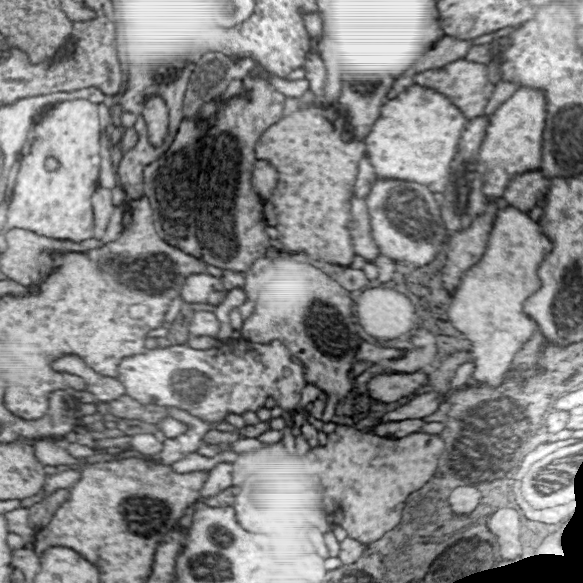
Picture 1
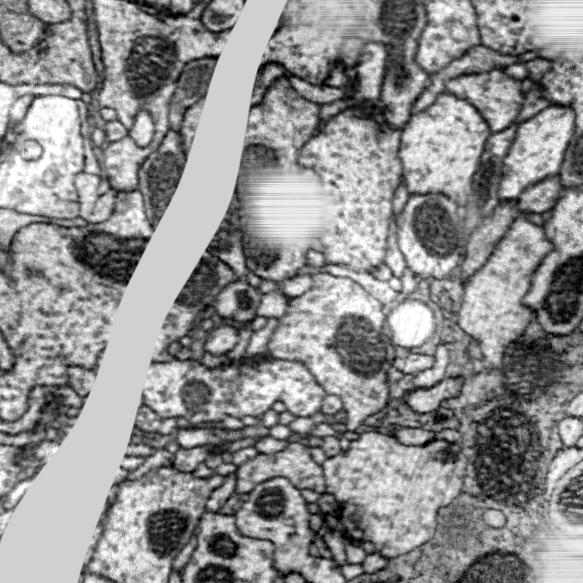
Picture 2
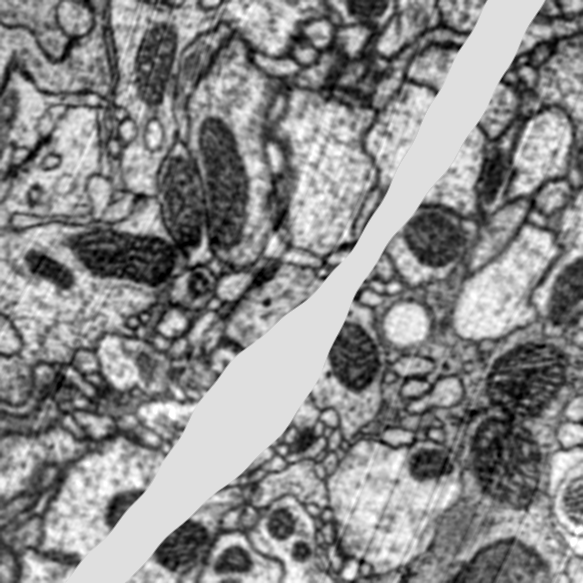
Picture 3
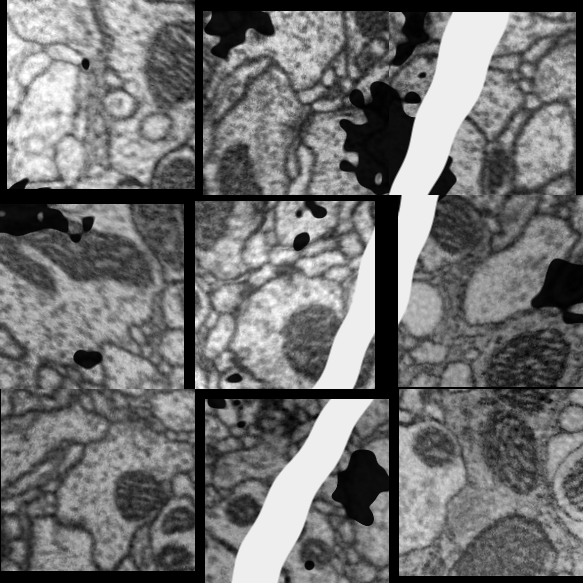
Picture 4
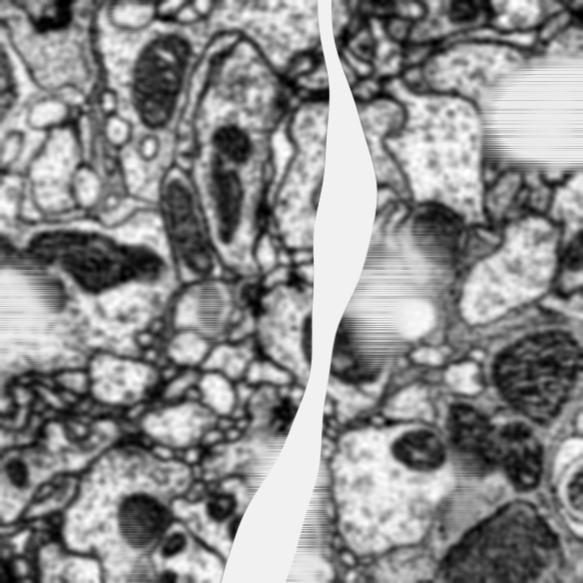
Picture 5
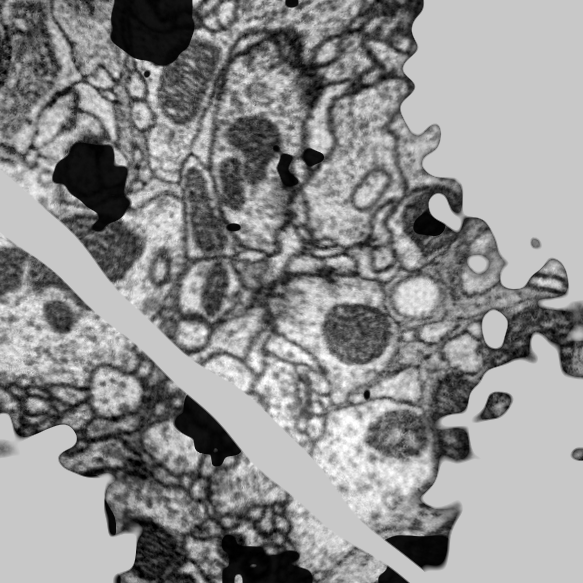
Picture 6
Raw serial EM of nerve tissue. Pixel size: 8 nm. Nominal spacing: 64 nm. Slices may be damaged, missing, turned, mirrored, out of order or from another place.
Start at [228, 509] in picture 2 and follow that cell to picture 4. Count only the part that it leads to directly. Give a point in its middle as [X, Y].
[210, 497]

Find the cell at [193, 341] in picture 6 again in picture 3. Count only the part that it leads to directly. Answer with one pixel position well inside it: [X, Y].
[173, 324]

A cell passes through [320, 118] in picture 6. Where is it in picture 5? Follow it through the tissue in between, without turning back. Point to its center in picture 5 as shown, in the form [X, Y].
[283, 150]

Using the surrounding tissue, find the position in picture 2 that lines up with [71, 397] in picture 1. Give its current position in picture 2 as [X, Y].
[56, 395]

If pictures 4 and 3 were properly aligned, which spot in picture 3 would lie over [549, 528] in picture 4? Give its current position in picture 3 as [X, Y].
[549, 540]

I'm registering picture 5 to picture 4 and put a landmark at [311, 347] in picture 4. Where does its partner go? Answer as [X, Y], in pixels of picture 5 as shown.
[347, 349]

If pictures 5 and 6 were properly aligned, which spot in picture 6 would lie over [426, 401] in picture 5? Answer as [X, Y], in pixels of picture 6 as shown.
[420, 379]

